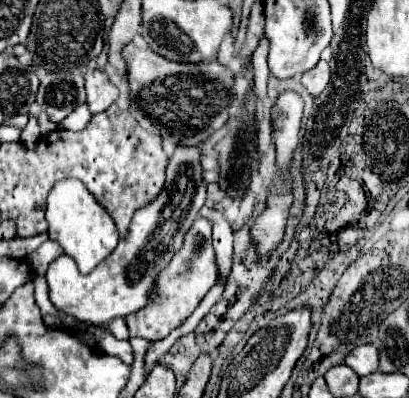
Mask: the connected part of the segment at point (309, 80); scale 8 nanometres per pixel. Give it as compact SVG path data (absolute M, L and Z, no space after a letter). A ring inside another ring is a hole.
M319 61L311 71L303 73L301 77L301 83L307 87L307 91L317 97L325 87L327 87L327 77L331 77L331 71L329 71L329 65L327 61Z

